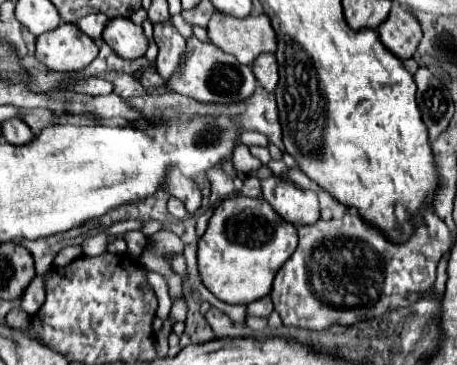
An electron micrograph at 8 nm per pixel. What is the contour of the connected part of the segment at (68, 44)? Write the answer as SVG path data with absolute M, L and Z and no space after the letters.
M61 24L57 30L37 38L35 58L53 72L79 72L99 54L93 38L83 34L75 24Z

